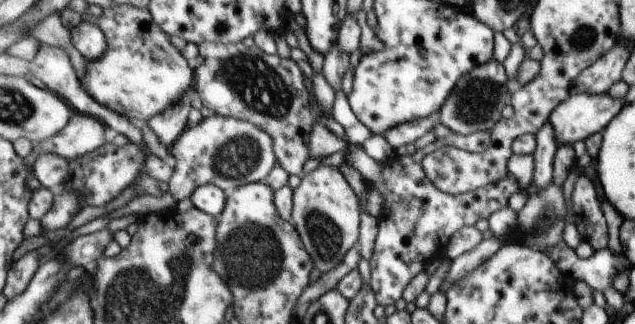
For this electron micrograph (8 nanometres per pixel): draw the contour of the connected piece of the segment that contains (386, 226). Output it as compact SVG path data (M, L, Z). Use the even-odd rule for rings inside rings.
M484 131L472 133L466 136L454 134L451 132L447 136L435 138L430 144L427 144L423 149L416 149L412 154L409 154L409 155L395 154L393 157L389 158L384 163L377 162L381 166L380 178L372 182L367 181L366 184L367 184L368 190L371 190L372 188L378 190L378 192L382 195L382 198L383 198L383 203L381 204L380 213L376 218L377 233L373 244L373 251L368 260L369 270L370 270L369 285L370 285L370 288L372 289L372 292L374 293L375 301L380 306L385 307L385 306L388 306L388 304L394 305L396 300L401 298L402 291L404 290L404 287L406 286L406 284L408 284L408 282L410 282L410 280L412 280L412 278L414 278L414 276L416 276L416 274L418 274L418 272L420 272L420 270L424 268L424 262L432 258L432 240L436 242L436 250L442 250L442 248L446 246L446 240L448 240L448 238L452 238L454 233L462 230L463 227L472 227L474 222L476 222L476 220L478 220L479 218L480 220L482 220L482 218L484 218L484 220L487 220L487 218L490 217L492 214L496 213L497 210L500 210L501 208L504 208L507 206L507 200L510 194L514 194L514 192L518 192L518 184L515 183L514 177L512 177L512 175L509 172L507 172L500 180L497 180L496 182L493 182L493 183L488 183L485 187L480 187L480 188L474 189L473 191L468 191L459 195L449 195L448 193L443 192L442 190L438 190L438 188L435 187L433 183L429 181L429 177L425 174L425 171L422 168L422 160L424 160L425 154L428 154L429 152L436 150L438 147L441 147L444 145L450 145L450 146L468 151L469 153L480 153L482 149L486 146L486 143L487 143L487 133Z

